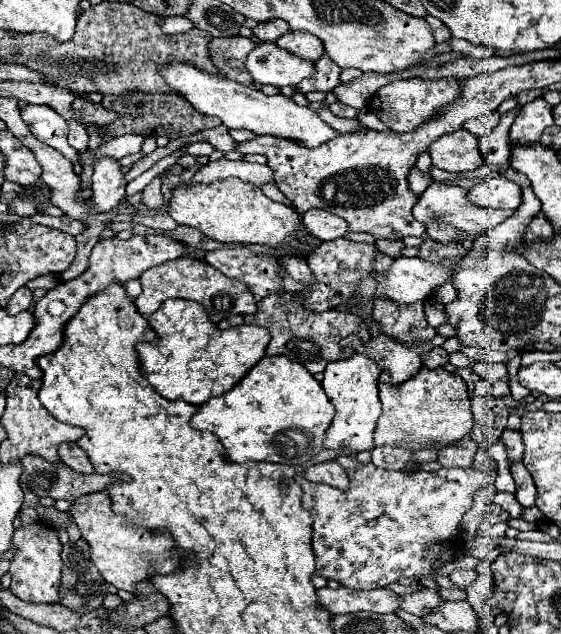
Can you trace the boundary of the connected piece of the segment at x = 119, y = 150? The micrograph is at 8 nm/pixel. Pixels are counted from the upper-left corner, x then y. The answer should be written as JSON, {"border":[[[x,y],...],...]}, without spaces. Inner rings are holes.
{"border":[[[126,134],[120,138],[112,138],[94,152],[94,160],[98,160],[100,156],[124,158],[128,154],[136,154],[136,152],[140,152],[142,142],[144,142],[144,136],[140,136],[140,134]]]}

